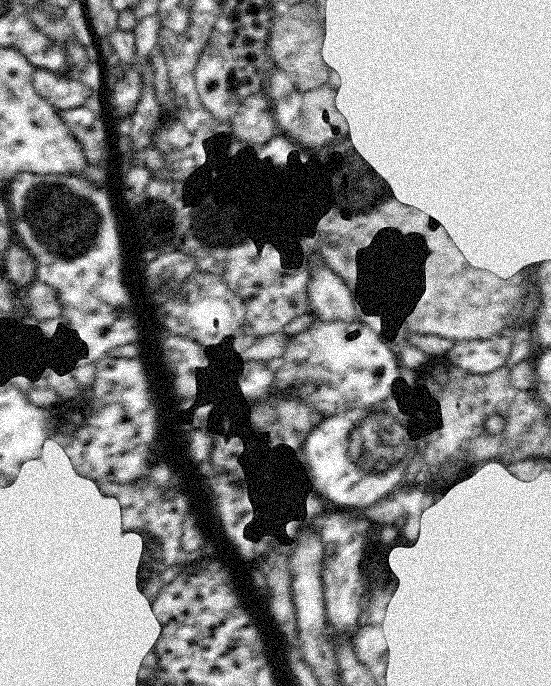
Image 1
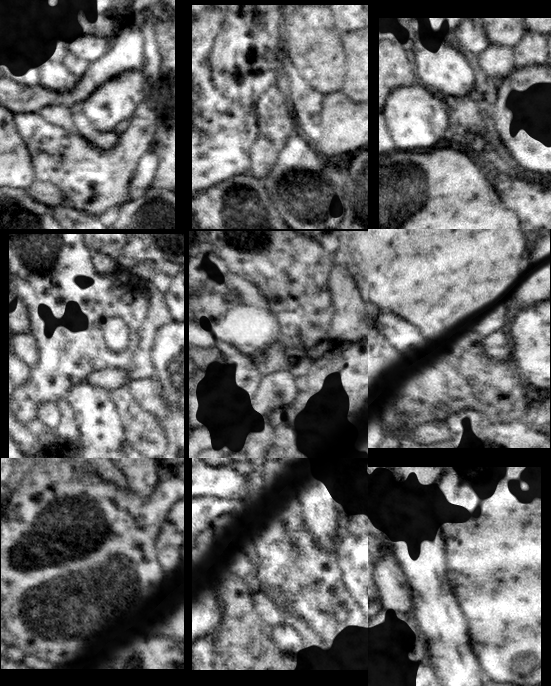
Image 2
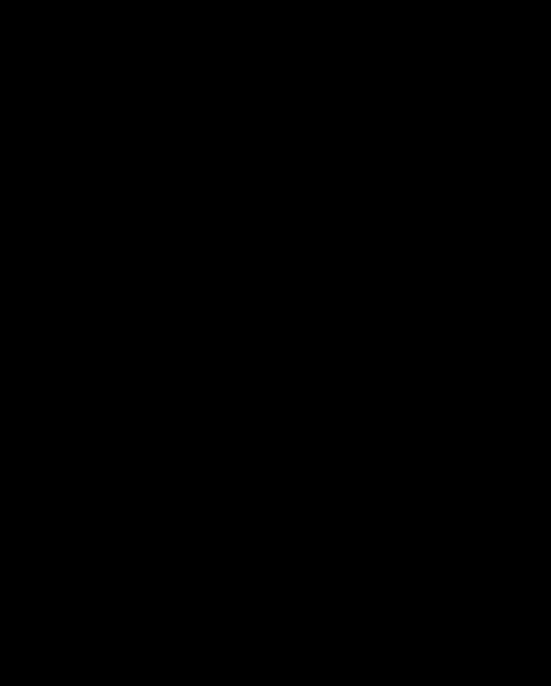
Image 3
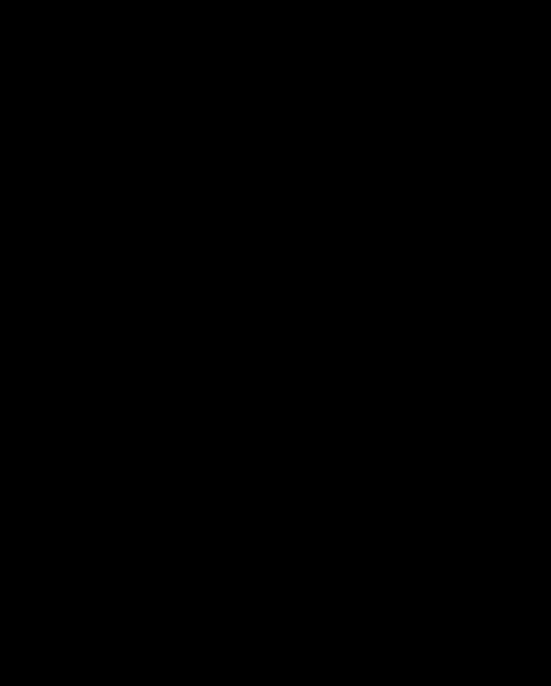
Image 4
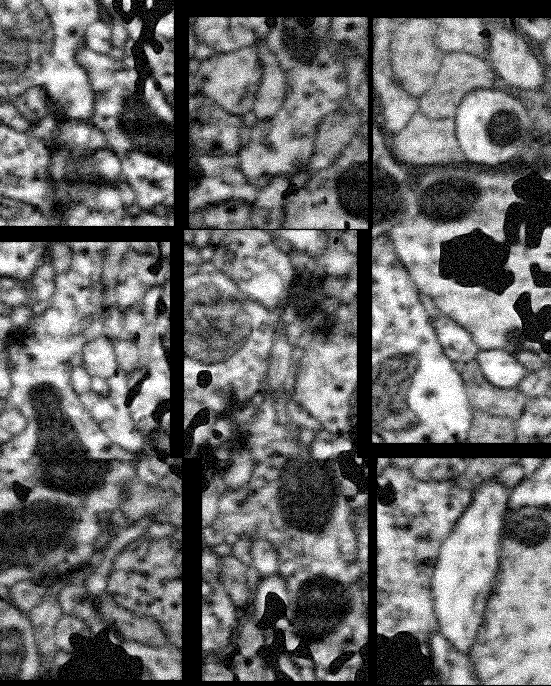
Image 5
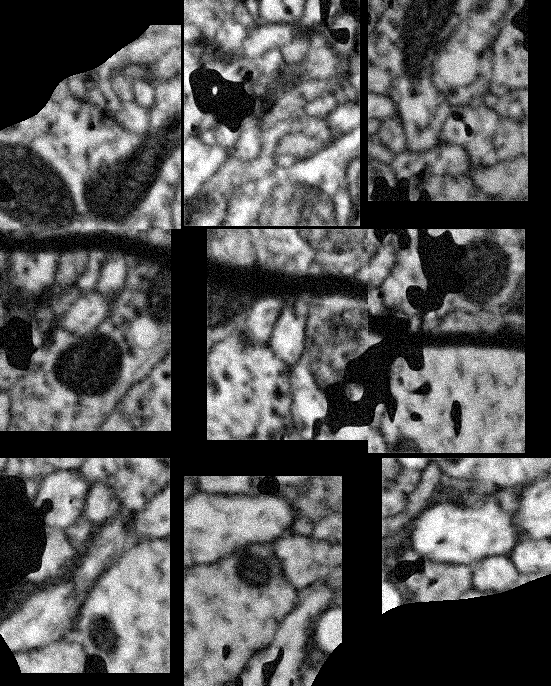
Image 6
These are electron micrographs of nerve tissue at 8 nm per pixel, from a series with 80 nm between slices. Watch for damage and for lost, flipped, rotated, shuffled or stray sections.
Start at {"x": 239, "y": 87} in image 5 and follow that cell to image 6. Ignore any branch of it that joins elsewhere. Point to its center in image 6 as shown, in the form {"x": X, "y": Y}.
{"x": 519, "y": 61}

